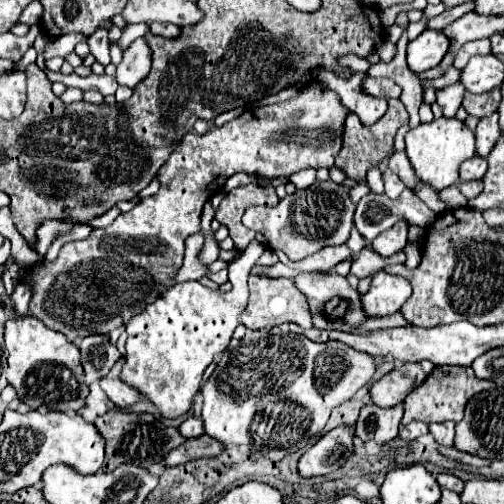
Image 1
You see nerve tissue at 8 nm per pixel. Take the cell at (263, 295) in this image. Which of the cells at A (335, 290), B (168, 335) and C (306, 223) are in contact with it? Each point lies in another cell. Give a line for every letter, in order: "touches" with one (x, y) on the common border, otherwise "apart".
A: touches (306, 300)
B: touches (247, 299)
C: apart

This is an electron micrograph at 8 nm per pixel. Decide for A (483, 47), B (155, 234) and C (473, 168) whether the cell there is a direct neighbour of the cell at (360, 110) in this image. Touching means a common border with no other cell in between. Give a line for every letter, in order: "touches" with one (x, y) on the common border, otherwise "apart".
A: apart
B: touches (336, 94)
C: apart

